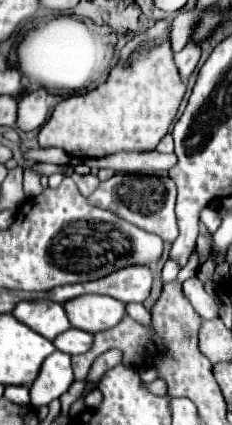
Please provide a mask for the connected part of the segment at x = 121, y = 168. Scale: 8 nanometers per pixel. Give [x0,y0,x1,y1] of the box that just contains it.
[85,152,177,174]

